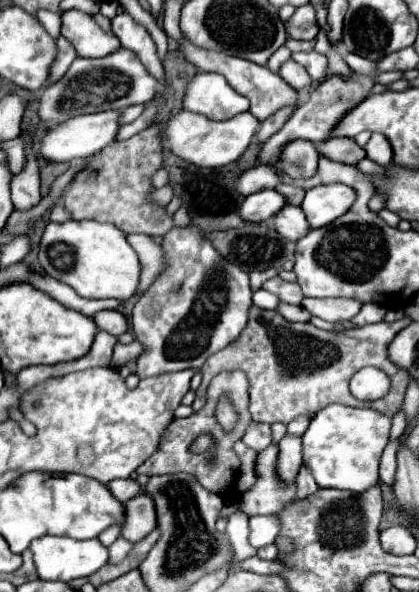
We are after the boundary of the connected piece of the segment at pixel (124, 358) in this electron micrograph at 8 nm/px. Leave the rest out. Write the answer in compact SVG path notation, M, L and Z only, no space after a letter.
M133 342L127 344L127 346L123 346L123 344L115 344L115 352L113 352L111 366L119 368L119 366L127 364L131 358L137 358L137 356L139 356L139 346L133 346Z

